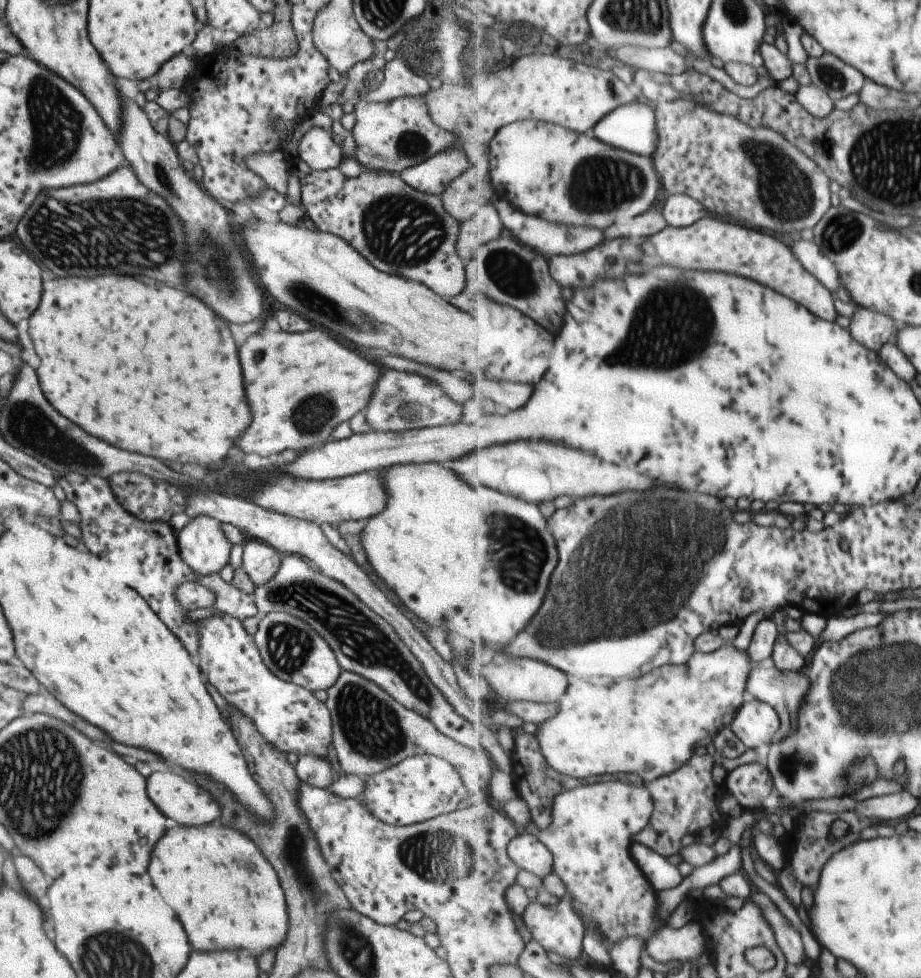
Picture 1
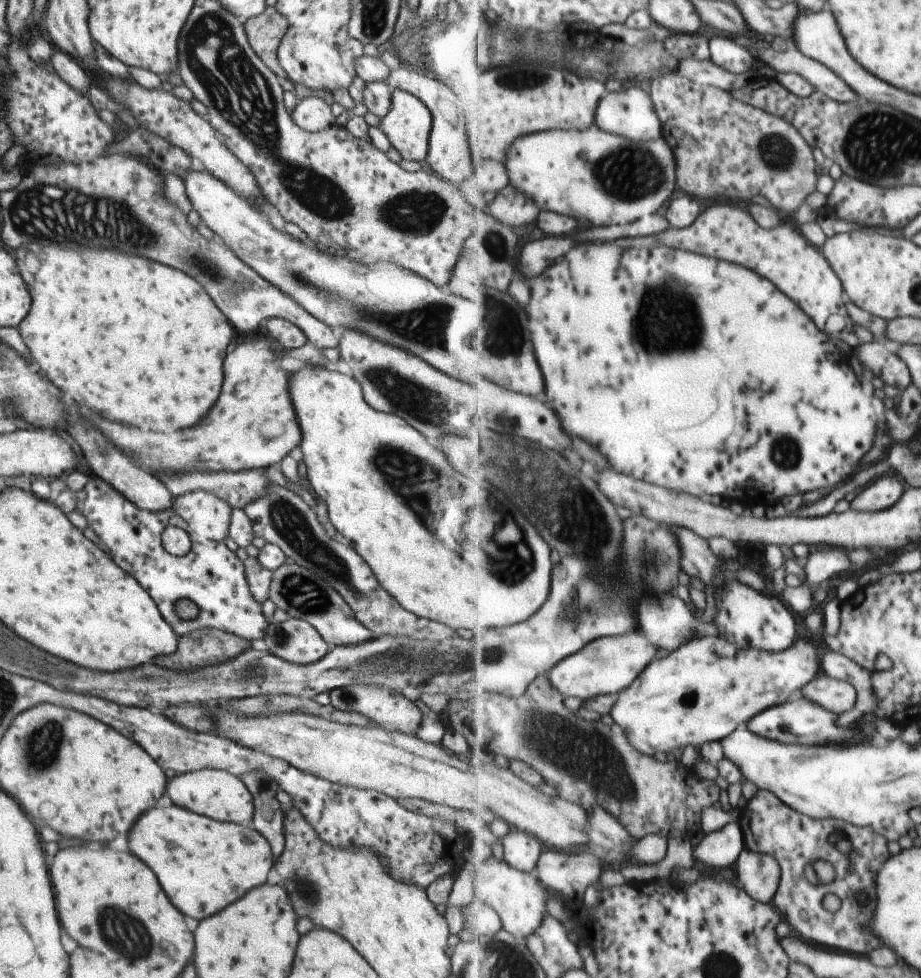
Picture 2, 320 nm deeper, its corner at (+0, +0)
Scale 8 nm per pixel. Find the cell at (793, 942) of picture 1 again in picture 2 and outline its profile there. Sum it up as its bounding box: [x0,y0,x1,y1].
[736,848,781,904]

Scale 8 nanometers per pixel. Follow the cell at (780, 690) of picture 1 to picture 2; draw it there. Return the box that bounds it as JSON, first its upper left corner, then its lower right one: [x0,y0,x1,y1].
[802,672,859,714]

